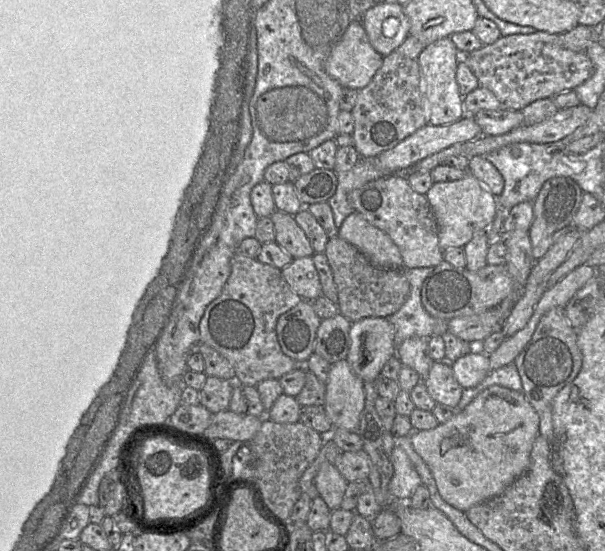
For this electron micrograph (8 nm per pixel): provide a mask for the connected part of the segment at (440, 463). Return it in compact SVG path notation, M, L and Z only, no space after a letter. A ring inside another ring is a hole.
M493 385L447 422L430 430L413 430L411 441L430 469L443 500L466 512L502 494L527 470L539 422L539 415L522 392Z

